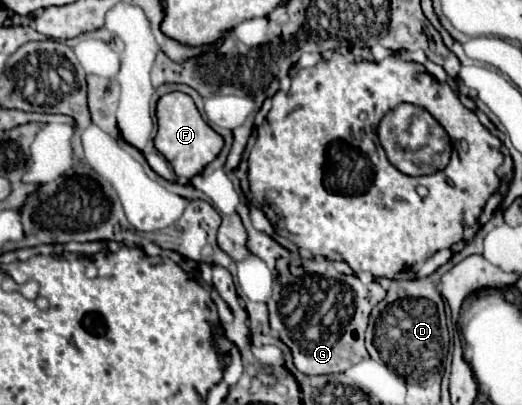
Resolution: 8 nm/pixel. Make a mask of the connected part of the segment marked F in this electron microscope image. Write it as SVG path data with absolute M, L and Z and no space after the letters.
M184 93L164 95L156 105L156 117L158 117L158 135L154 141L156 149L168 159L178 177L192 179L194 175L202 173L204 167L220 155L224 139L202 119L190 95Z

